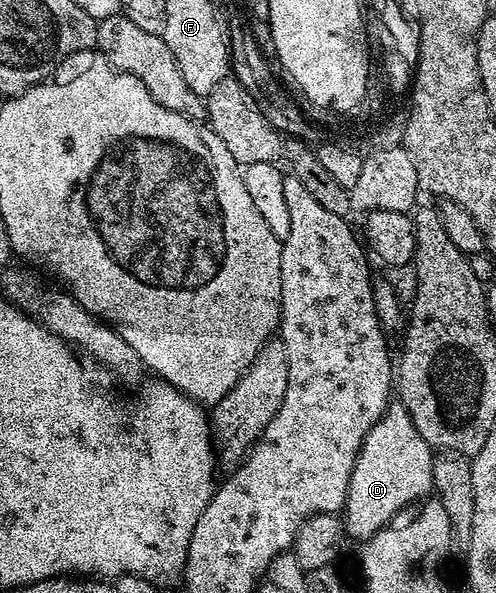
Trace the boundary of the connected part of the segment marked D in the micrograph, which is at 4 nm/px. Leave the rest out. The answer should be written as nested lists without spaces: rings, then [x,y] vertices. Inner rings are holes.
[[[399,404],[389,405],[383,416],[370,428],[356,457],[342,511],[347,537],[355,540],[372,538],[395,519],[392,517],[399,510],[406,509],[411,502],[419,503],[427,499],[433,493],[433,457],[432,447],[422,440],[422,436],[418,436],[418,428],[414,428],[410,412]]]

